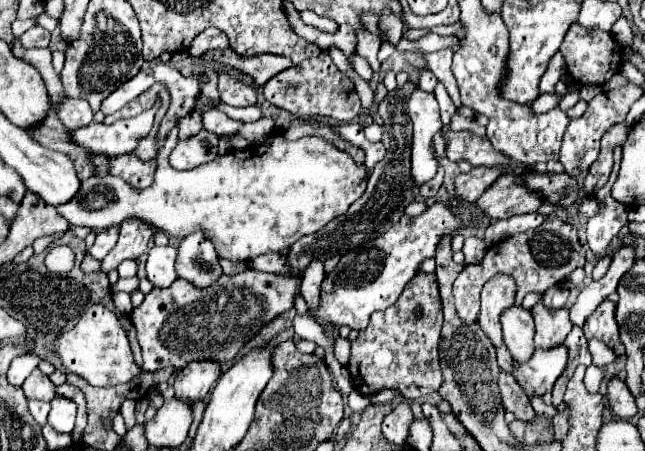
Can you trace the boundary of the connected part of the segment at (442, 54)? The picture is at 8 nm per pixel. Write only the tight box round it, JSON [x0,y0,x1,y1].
[421,48,462,108]

